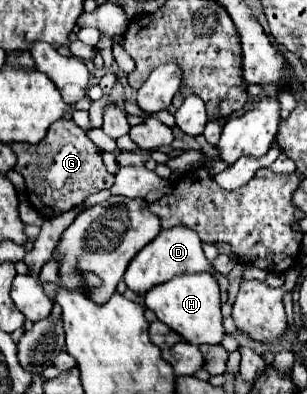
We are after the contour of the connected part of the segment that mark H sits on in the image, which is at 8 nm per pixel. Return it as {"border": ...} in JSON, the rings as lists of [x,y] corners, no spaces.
{"border":[[[209,273],[195,275],[179,275],[163,285],[153,287],[145,295],[145,305],[151,309],[159,321],[171,327],[175,333],[183,337],[185,343],[191,345],[217,345],[223,341],[225,329],[221,325],[221,301],[219,301],[219,285]]]}

